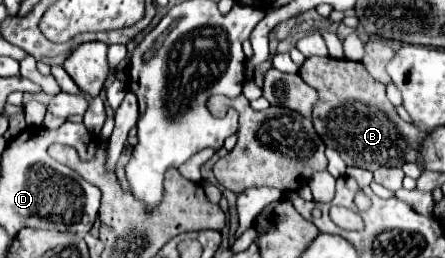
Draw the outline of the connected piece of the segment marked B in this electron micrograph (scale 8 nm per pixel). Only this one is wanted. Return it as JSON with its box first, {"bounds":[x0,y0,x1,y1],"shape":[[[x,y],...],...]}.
{"bounds":[299,57,427,171],"shape":[[[309,57],[299,75],[307,81],[307,85],[315,87],[319,93],[319,103],[313,107],[313,125],[315,131],[321,135],[327,147],[339,151],[343,161],[351,167],[361,167],[367,171],[375,171],[379,167],[403,167],[405,163],[417,163],[421,143],[427,139],[427,131],[403,121],[391,101],[385,97],[385,85],[377,79],[371,79],[363,63],[349,61],[349,59],[331,59],[331,57]]]}

